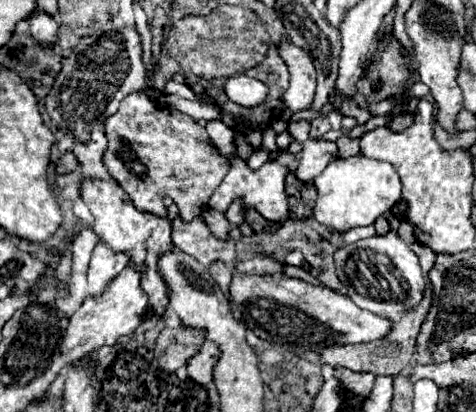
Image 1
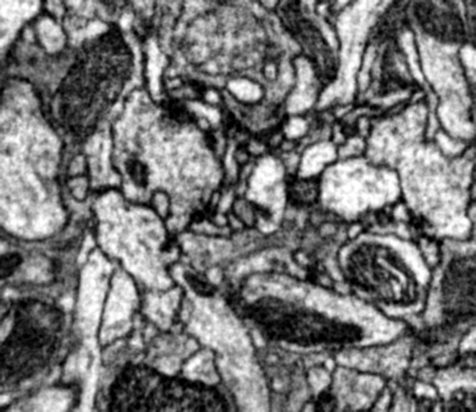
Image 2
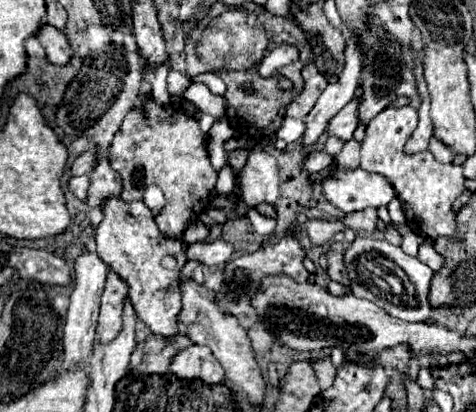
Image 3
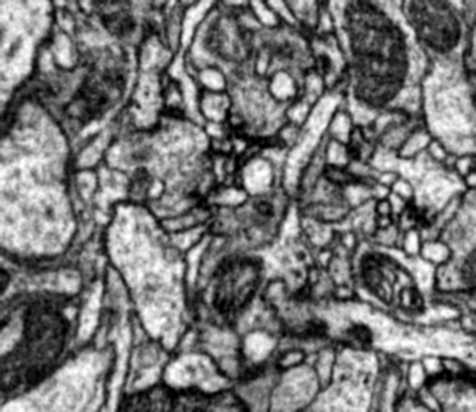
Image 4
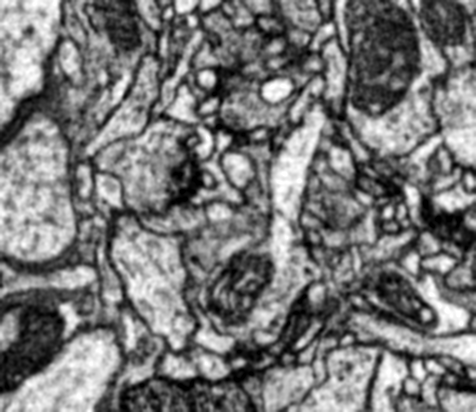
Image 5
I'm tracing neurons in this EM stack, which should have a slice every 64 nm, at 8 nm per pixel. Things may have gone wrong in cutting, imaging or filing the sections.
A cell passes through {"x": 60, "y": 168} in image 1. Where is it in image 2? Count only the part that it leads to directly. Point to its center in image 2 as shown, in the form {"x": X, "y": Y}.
{"x": 77, "y": 166}

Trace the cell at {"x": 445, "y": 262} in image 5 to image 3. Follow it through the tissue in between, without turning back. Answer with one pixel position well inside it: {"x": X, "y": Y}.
{"x": 427, "y": 255}

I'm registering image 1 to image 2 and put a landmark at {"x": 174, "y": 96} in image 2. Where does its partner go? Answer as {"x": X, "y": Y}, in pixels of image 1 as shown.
{"x": 171, "y": 98}

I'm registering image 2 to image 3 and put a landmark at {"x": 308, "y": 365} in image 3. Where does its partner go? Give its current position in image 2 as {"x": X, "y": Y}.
{"x": 305, "y": 364}

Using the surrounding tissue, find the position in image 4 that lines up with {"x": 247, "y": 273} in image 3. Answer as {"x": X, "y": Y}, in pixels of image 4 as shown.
{"x": 247, "y": 270}

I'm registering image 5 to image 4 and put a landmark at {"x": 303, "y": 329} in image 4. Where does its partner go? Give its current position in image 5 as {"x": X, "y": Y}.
{"x": 300, "y": 328}

